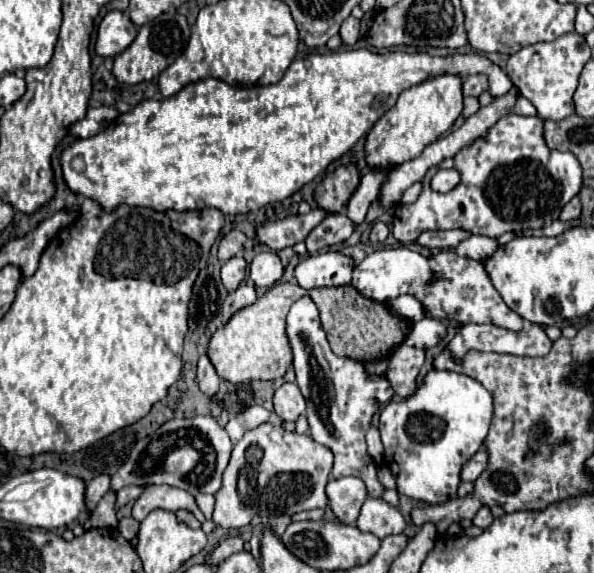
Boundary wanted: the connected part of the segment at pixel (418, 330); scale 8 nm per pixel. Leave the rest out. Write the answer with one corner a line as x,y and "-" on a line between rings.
425,315
419,323
415,323
405,339
405,345
411,347
435,347
441,339
445,339
447,335
447,327
435,319

